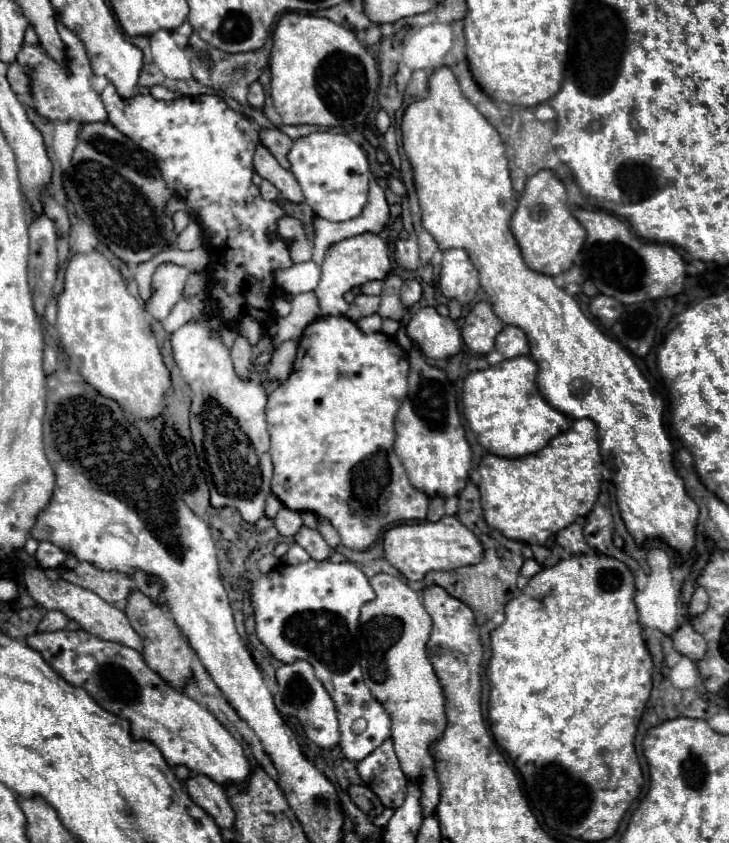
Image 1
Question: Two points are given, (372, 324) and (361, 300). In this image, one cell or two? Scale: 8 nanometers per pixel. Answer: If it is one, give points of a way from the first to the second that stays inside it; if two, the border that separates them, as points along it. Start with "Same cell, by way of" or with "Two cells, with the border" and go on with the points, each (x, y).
Two cells, with the border (356, 322), (358, 321), (358, 319), (363, 319), (364, 317), (377, 314)

